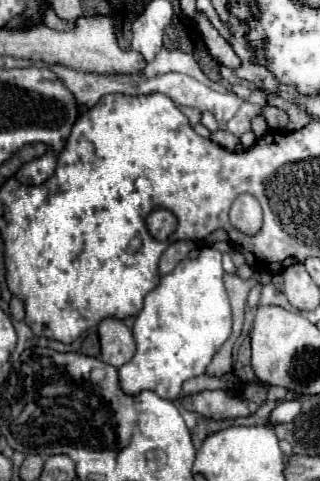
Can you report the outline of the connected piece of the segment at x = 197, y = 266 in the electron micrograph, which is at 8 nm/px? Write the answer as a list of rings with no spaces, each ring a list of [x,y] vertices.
[[[212,246],[194,248],[144,298],[144,308],[132,328],[136,354],[118,370],[128,396],[152,390],[164,400],[176,400],[184,380],[206,372],[212,356],[232,334],[232,312],[222,276],[222,254]]]

